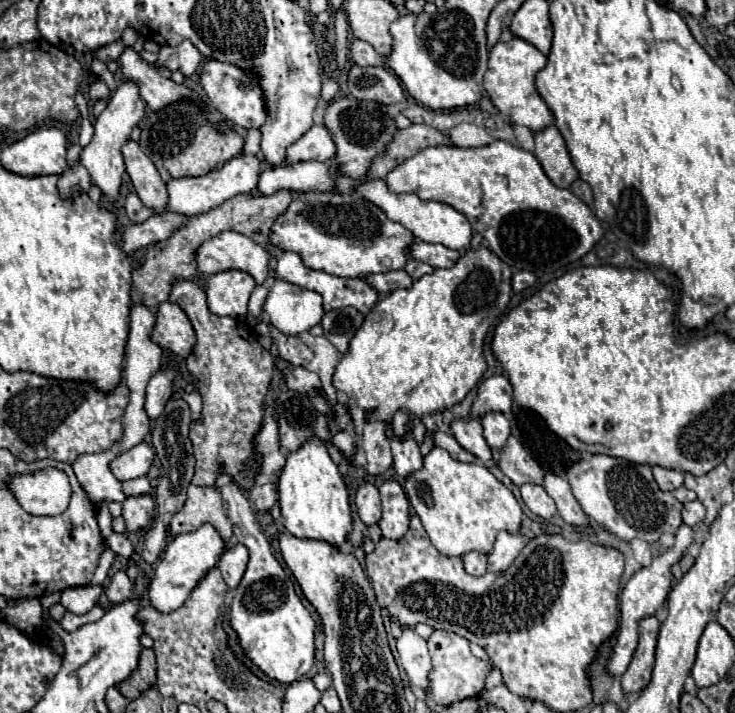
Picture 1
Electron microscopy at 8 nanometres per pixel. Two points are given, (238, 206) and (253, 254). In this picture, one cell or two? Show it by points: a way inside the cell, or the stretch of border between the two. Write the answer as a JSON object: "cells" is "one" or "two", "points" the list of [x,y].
{"cells":"two","points":[[198,273],[195,251],[207,239],[211,239],[211,237],[215,237],[215,235],[223,231],[242,233],[264,247]]}

